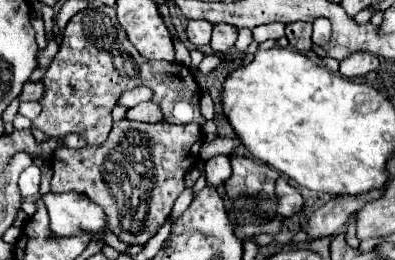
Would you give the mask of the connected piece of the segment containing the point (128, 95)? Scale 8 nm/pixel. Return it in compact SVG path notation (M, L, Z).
M137 86L137 88L129 90L129 92L125 92L125 94L119 98L119 102L125 104L127 108L133 108L133 106L137 106L137 104L141 104L141 102L151 100L151 98L153 98L153 90L151 90L149 86Z

